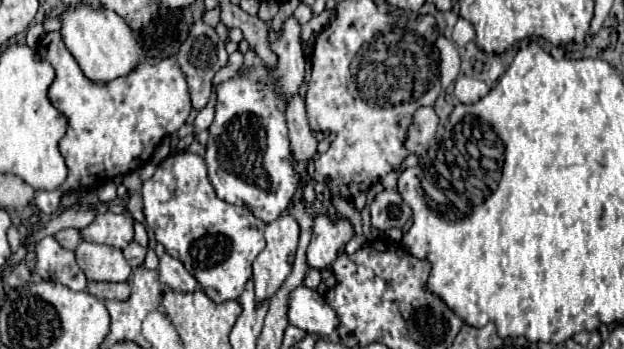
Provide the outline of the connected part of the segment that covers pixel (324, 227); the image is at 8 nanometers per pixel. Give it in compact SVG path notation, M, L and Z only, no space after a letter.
M317 215L313 237L307 247L307 265L309 269L325 271L337 259L339 253L345 251L347 241L353 237L353 227L349 219L341 219L333 223L327 215Z

